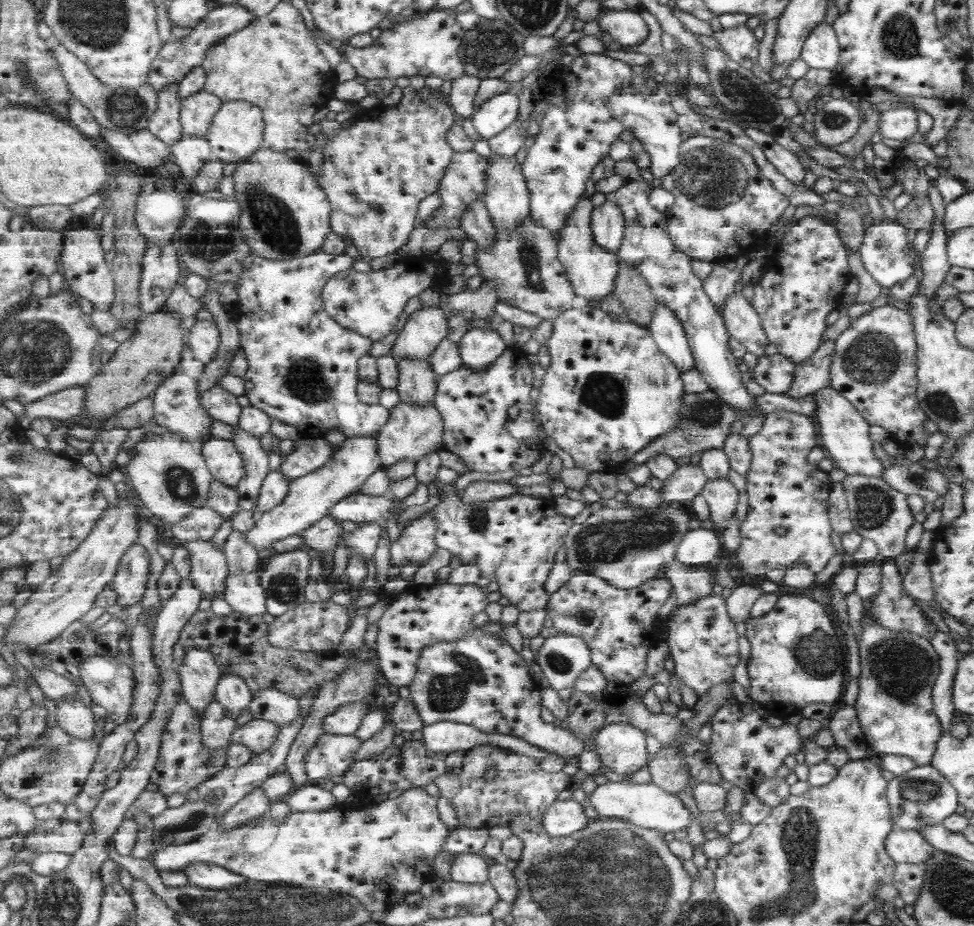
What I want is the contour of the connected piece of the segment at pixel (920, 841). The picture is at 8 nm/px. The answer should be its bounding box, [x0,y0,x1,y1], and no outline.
[884,828,936,865]

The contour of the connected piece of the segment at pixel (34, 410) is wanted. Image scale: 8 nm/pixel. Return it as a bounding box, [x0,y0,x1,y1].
[14,387,87,431]

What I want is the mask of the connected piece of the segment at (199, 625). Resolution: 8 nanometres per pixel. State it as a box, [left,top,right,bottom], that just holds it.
[179,609,354,698]

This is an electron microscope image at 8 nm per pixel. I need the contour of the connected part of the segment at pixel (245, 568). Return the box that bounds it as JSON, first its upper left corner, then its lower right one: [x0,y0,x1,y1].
[224,531,262,574]

